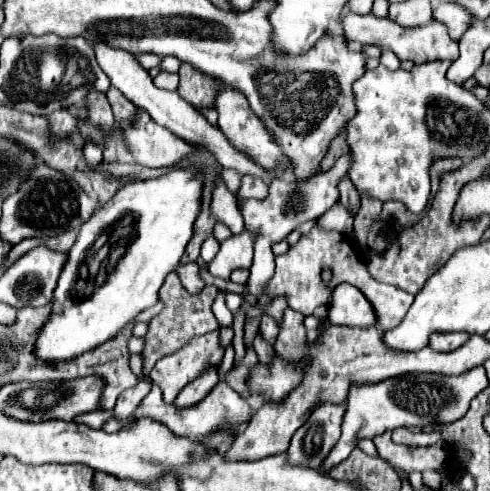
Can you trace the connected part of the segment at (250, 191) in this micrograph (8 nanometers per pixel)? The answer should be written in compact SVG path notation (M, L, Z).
M244 175L238 197L240 197L238 203L246 201L246 199L264 199L264 197L268 197L268 185L264 181L260 181L260 177Z

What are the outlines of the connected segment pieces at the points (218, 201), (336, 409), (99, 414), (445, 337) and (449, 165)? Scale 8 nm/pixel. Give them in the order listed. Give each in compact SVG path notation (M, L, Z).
M218 179L216 187L214 187L212 215L216 217L216 221L228 225L234 235L240 235L244 231L244 219L236 207L236 197L226 189L222 179Z
M342 405L316 407L308 421L294 433L288 449L288 461L320 469L324 457L340 439L342 417Z
M94 411L94 413L80 413L80 417L74 417L74 423L88 425L90 429L100 429L106 419L112 417L112 411Z
M434 333L428 347L434 351L454 351L468 341L468 333Z
M442 159L442 161L438 161L438 163L436 163L436 177L434 177L434 185L438 187L442 175L448 173L448 171L456 171L456 169L460 169L460 165L462 165L462 159Z

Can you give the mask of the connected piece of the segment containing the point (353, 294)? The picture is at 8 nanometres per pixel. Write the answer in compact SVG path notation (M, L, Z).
M348 283L336 285L336 291L332 293L332 299L328 303L326 319L332 325L346 325L346 327L376 325L376 315L368 299L362 295L360 289Z

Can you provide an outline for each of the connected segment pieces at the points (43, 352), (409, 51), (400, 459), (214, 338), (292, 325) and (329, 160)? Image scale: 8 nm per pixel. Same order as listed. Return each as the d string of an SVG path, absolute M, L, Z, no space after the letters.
M194 165L172 169L162 177L126 183L106 205L98 209L80 227L74 247L68 251L68 261L60 273L54 291L52 315L42 327L36 341L36 357L42 361L58 361L78 357L100 343L112 339L140 311L156 305L158 291L168 273L172 273L192 237L192 225L200 213L204 175Z
M346 13L342 17L342 29L344 29L344 37L348 43L354 45L376 45L382 49L390 49L394 51L394 55L400 61L414 61L414 63L426 63L426 61L454 61L458 57L458 43L450 39L448 29L436 21L416 27L416 29L402 29L400 25L396 25L394 21L390 21L388 17L378 19L374 15L356 15L356 13Z
M382 433L376 439L372 439L376 445L378 455L404 469L404 471L426 471L426 469L434 469L440 471L448 459L448 449L444 443L440 445L432 445L432 447L404 447L398 445L390 439L390 433Z
M210 331L194 337L186 347L180 349L180 353L172 353L154 365L150 377L162 389L166 403L176 399L176 393L180 393L184 383L188 385L206 369L220 365L224 349L220 347L218 335L220 331Z
M286 307L279 335L273 345L276 354L282 359L290 359L292 363L300 361L306 353L306 327L304 315Z
M342 133L342 135L338 135L332 143L330 143L330 147L328 147L328 153L326 153L326 157L324 157L324 161L322 161L322 171L328 171L328 169L332 169L332 165L334 165L334 161L340 157L340 155L344 155L344 153L348 153L350 149L348 149L348 145L346 145L346 133Z

